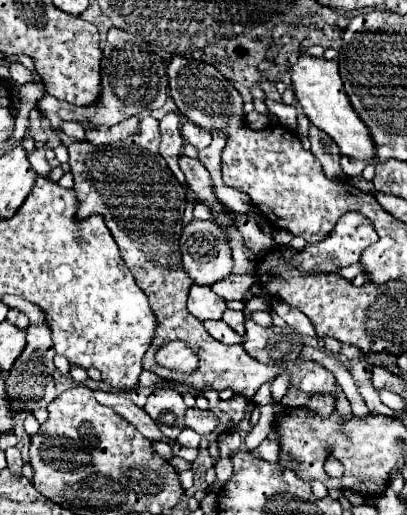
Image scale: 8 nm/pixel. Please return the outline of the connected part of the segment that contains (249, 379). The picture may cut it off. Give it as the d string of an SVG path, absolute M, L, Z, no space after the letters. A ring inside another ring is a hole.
M147 116L137 126L135 134L131 134L125 140L117 140L107 146L95 146L89 142L73 142L67 146L69 166L75 178L73 190L79 200L77 216L87 218L93 214L101 214L105 218L105 224L111 230L121 250L121 258L133 272L137 286L141 286L143 292L147 294L149 306L157 318L153 344L149 344L149 350L145 352L141 366L157 374L165 382L173 380L177 384L187 384L201 392L211 390L211 388L217 392L231 388L235 396L243 396L247 400L251 400L265 382L273 382L277 376L287 372L289 384L299 388L307 396L321 394L321 396L337 398L337 380L321 364L313 360L291 360L291 362L281 362L273 366L261 364L255 358L251 358L243 346L217 344L205 332L203 324L197 322L187 312L185 304L187 304L189 288L193 286L193 280L185 274L181 266L181 250L179 250L187 192L183 184L179 184L179 180L173 176L167 162L161 158L159 140L161 140L159 122ZM171 338L185 342L197 352L199 356L197 372L187 376L187 374L165 370L155 364L153 356L159 350L161 342L171 340Z

